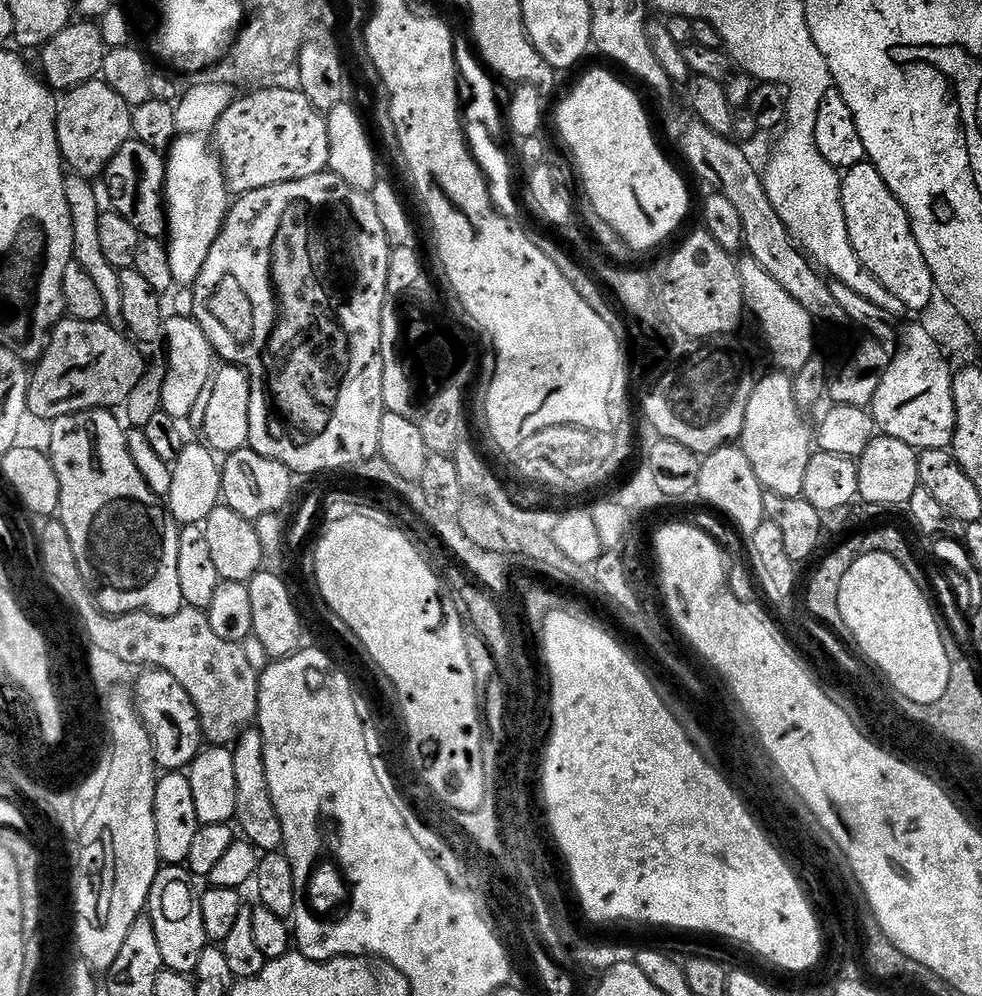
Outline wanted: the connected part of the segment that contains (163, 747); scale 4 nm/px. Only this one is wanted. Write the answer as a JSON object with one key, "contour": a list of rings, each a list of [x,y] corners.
{"contour":[[[160,668],[144,670],[136,680],[134,699],[136,713],[146,726],[148,737],[152,740],[152,753],[156,755],[156,763],[164,770],[184,770],[191,765],[193,758],[202,750],[202,733],[198,710],[182,690],[182,686],[170,674]]]}

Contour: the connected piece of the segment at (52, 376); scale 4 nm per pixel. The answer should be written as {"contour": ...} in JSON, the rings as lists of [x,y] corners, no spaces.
{"contour":[[[61,320],[52,329],[44,357],[35,365],[36,373],[31,373],[28,380],[28,412],[51,422],[95,408],[116,410],[119,404],[127,405],[130,390],[142,378],[146,359],[141,349],[117,328],[104,320]]]}

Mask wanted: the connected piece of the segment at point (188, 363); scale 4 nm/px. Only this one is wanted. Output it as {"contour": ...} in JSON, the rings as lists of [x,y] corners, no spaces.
{"contour":[[[191,315],[176,316],[167,321],[166,341],[168,340],[168,373],[162,386],[162,402],[160,407],[170,418],[184,422],[187,421],[190,410],[194,410],[194,402],[197,401],[202,390],[209,387],[214,375],[214,353],[212,343],[206,338],[206,334],[200,329],[199,324]]]}

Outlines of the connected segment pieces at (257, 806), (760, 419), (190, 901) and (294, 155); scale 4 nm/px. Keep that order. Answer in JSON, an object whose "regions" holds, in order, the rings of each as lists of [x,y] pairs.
{"regions":[[[[249,726],[241,732],[232,748],[234,778],[238,781],[238,802],[235,823],[240,824],[243,839],[261,853],[279,852],[284,846],[282,822],[278,810],[274,810],[274,798],[270,798],[270,786],[266,782],[266,746],[259,727]]],[[[776,374],[780,376],[760,376],[756,381],[756,388],[750,394],[750,402],[746,406],[746,418],[744,419],[744,429],[738,441],[739,447],[744,449],[746,458],[750,458],[750,466],[754,466],[754,474],[758,474],[758,482],[766,489],[771,495],[781,497],[799,497],[802,493],[802,478],[806,478],[806,466],[810,462],[814,451],[814,432],[808,424],[804,421],[805,413],[796,405],[794,398],[794,390],[792,389],[792,376],[788,374]]],[[[164,866],[154,878],[154,886],[148,895],[146,914],[152,919],[158,950],[162,950],[162,962],[169,972],[195,973],[202,950],[210,944],[202,922],[200,896],[192,889],[192,883],[194,877],[187,867]]],[[[272,86],[257,87],[249,91],[249,96],[237,100],[235,97],[214,124],[214,148],[224,166],[229,189],[236,194],[310,178],[328,168],[327,119],[301,90],[268,87]]]]}

